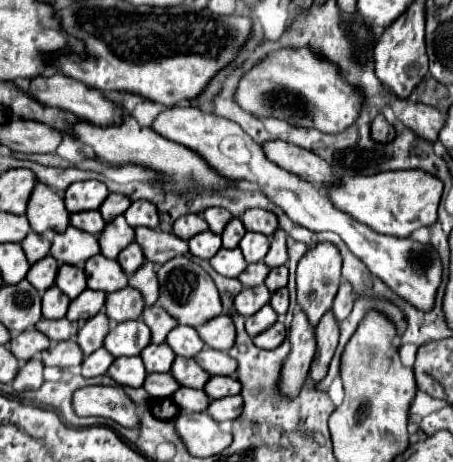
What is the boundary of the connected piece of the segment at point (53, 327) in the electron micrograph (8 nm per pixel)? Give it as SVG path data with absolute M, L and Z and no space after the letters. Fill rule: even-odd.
M41 319L35 325L35 329L41 331L43 335L47 335L53 343L57 343L57 341L65 341L65 339L75 339L75 335L79 331L79 323L69 321L69 319L57 319L57 321Z

